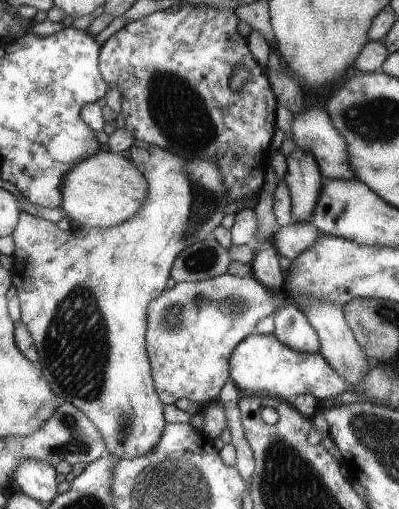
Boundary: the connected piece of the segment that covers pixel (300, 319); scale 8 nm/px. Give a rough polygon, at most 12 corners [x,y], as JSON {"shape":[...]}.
{"shape":[[294,302],[272,315],[286,346],[318,353],[320,336]]}

